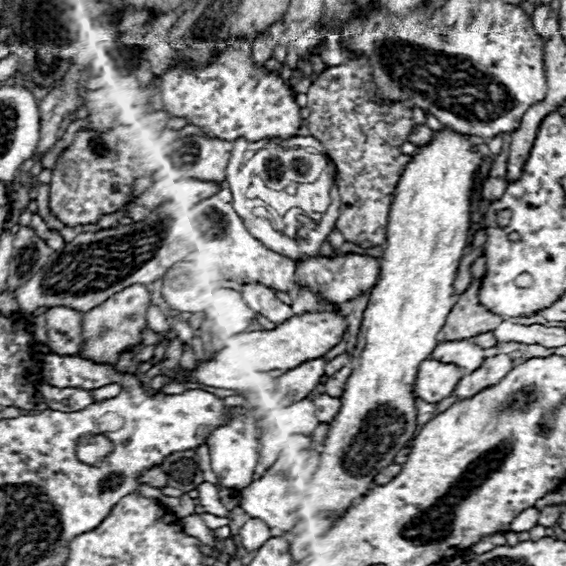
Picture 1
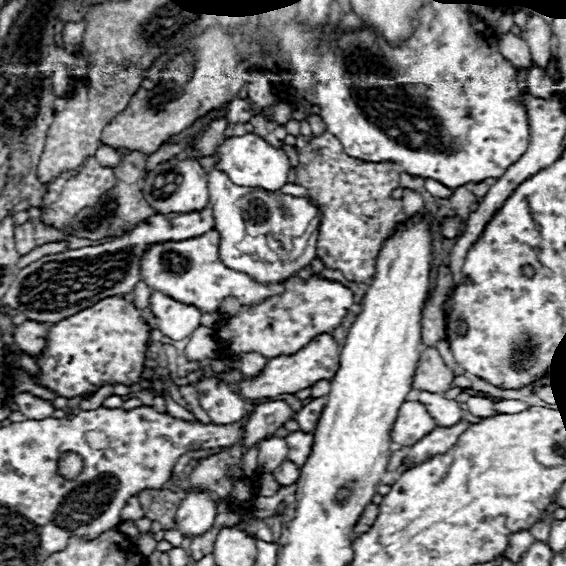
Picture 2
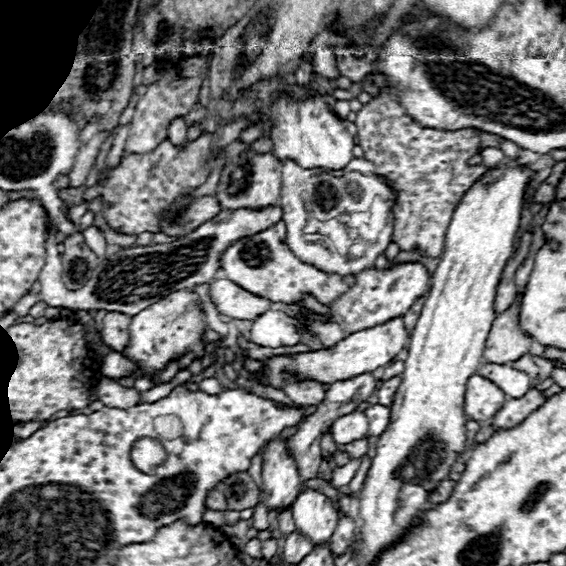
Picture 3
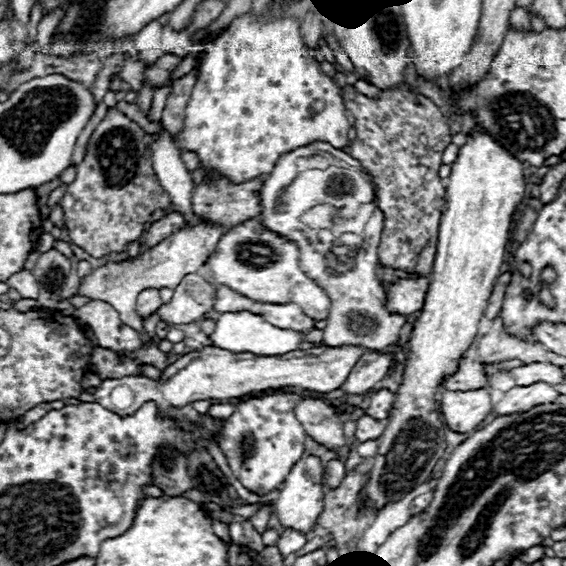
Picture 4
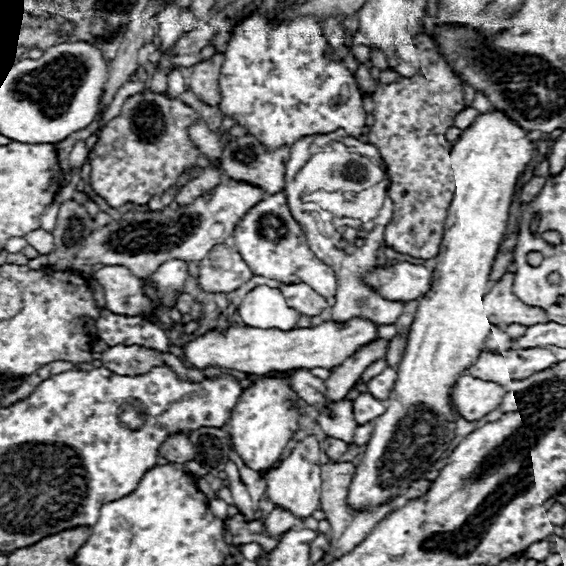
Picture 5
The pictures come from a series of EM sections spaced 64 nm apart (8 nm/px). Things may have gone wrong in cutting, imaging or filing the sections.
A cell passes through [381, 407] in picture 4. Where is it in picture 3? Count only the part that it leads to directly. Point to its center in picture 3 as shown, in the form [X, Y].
[385, 393]

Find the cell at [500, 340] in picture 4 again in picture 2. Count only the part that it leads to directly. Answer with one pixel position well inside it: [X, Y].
[432, 376]

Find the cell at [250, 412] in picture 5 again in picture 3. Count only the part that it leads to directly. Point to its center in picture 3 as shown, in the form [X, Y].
[281, 483]

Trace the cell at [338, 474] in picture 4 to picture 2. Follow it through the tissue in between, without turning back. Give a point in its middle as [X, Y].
[289, 473]

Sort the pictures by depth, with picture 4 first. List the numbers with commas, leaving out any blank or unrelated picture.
4, 5, 1, 3, 2

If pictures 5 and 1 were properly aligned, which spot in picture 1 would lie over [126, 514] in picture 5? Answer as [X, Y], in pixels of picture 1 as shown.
[97, 544]

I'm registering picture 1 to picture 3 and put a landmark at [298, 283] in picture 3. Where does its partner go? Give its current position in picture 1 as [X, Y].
[247, 254]

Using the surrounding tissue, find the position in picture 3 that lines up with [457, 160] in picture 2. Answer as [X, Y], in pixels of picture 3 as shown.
[541, 128]

